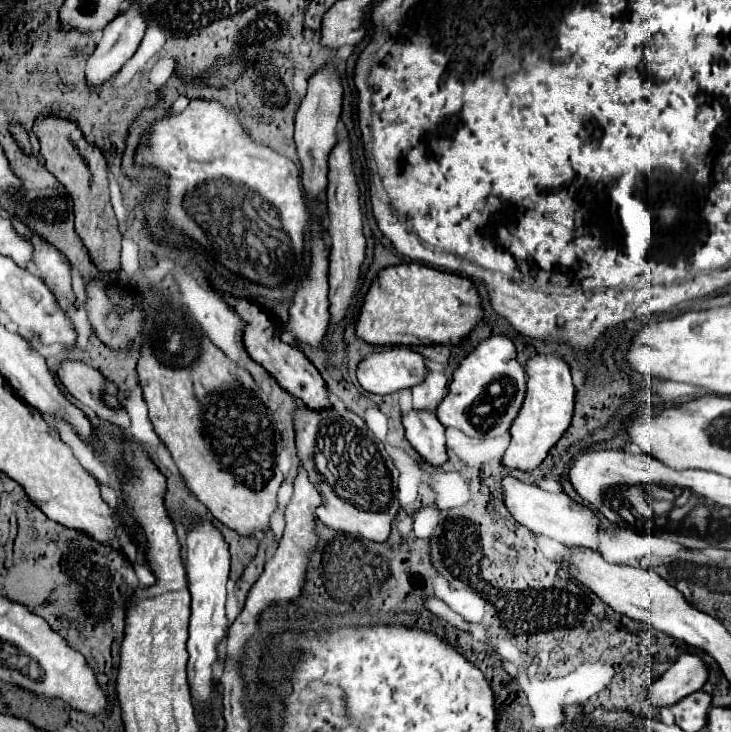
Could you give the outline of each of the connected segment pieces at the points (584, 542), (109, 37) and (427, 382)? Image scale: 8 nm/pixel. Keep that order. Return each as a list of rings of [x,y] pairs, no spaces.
[[[505,475],[501,479],[501,491],[503,491],[503,503],[505,503],[507,511],[513,515],[513,519],[517,519],[517,523],[525,525],[529,531],[547,535],[547,537],[563,543],[565,547],[579,545],[579,547],[597,549],[595,531],[599,527],[599,519],[595,517],[595,513],[589,507],[575,503],[565,493],[549,493],[533,483],[521,483],[519,479],[515,479],[511,475]]]
[[[139,7],[117,15],[105,29],[95,53],[87,59],[85,73],[89,85],[101,85],[113,77],[127,59],[133,57],[145,35],[145,17]]]
[[[429,369],[429,375],[413,387],[413,409],[435,409],[447,395],[447,379],[441,371]]]

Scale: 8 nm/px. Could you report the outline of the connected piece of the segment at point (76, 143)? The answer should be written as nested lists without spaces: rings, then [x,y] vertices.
[[[53,115],[41,117],[33,125],[33,133],[39,139],[45,167],[59,179],[59,183],[67,189],[67,193],[73,199],[75,231],[83,239],[83,245],[89,251],[91,261],[97,265],[101,273],[119,271],[121,269],[121,263],[119,263],[121,235],[119,235],[117,221],[109,203],[107,171],[105,171],[105,159],[101,151],[83,137],[83,131],[71,119],[53,117]]]

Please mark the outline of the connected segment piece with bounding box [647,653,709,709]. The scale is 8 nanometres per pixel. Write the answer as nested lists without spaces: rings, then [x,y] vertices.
[[[683,653],[671,669],[653,681],[647,701],[653,709],[663,709],[689,693],[701,691],[707,677],[707,663],[703,663],[703,659],[695,653]]]

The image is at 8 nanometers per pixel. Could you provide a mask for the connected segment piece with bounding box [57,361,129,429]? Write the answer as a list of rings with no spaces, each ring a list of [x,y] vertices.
[[[61,361],[57,367],[57,377],[63,383],[63,387],[83,405],[91,407],[101,419],[127,429],[129,427],[129,415],[127,409],[121,407],[119,409],[111,409],[105,405],[105,401],[101,399],[101,393],[109,391],[109,393],[117,393],[117,389],[93,367],[89,367],[83,361]]]

